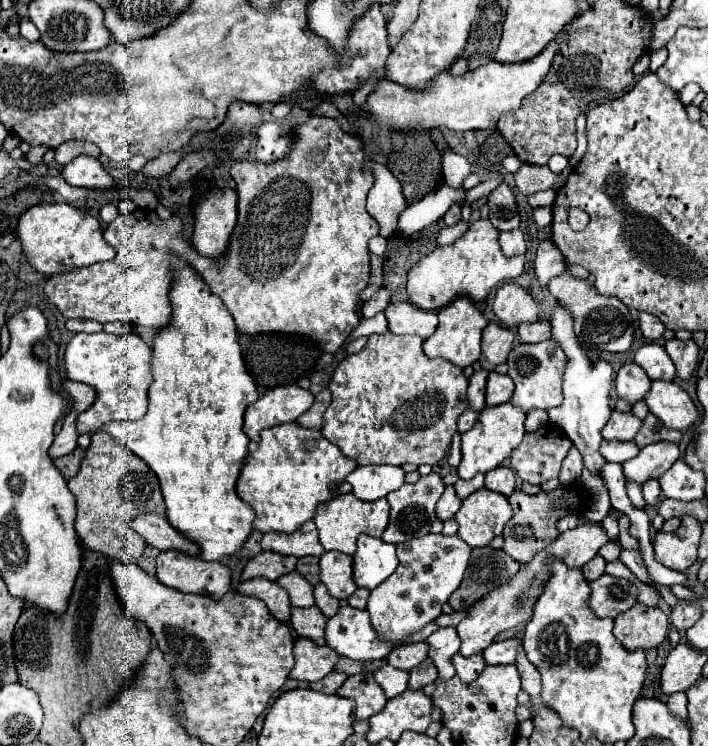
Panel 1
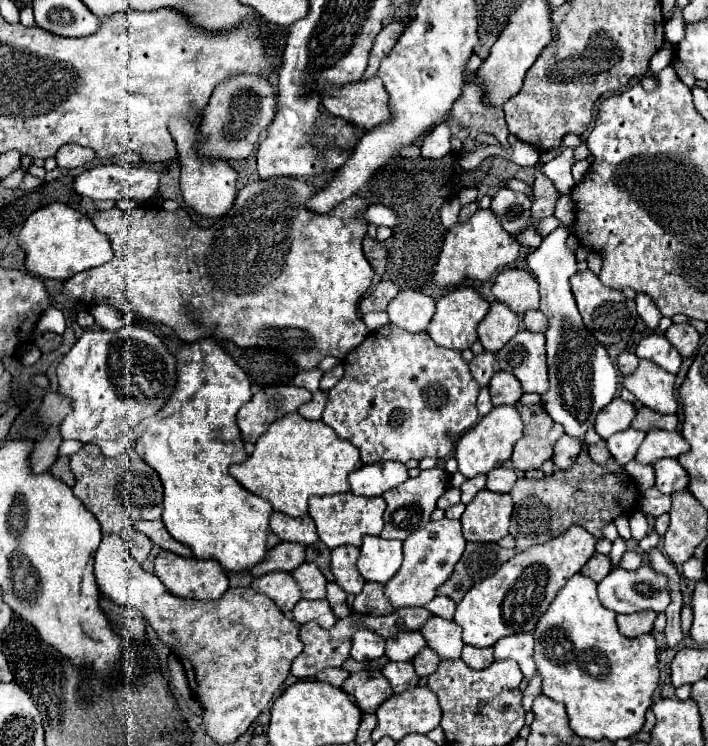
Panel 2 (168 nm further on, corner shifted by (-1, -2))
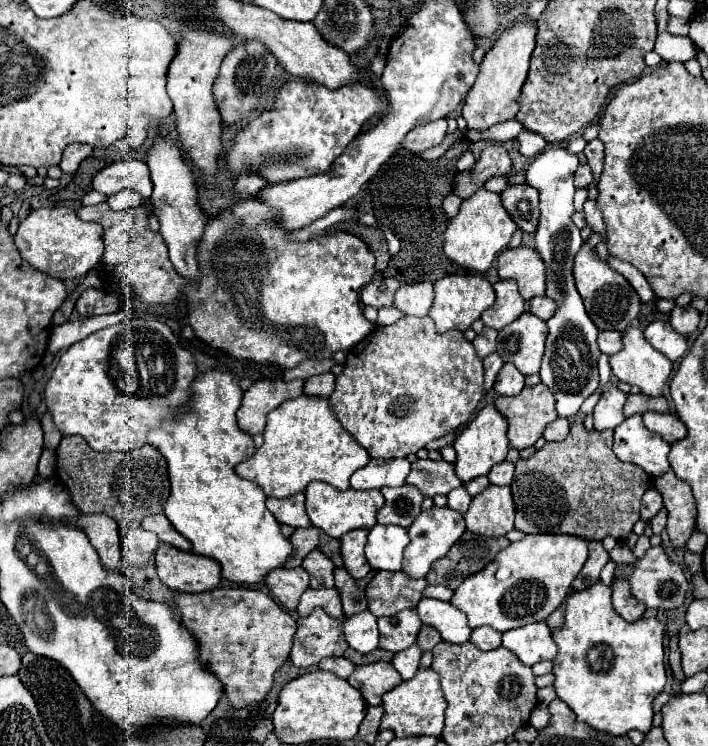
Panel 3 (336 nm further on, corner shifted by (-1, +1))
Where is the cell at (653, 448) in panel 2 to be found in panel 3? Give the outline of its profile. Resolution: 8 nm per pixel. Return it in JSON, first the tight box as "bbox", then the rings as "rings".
{"bbox":[642,411,686,443],"rings":[[[648,411],[642,417],[644,417],[644,425],[650,431],[656,431],[658,435],[662,435],[664,441],[668,441],[668,443],[680,441],[680,439],[686,437],[686,425],[674,413]]]}

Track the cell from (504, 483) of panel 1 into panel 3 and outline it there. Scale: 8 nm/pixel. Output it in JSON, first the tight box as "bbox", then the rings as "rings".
{"bbox":[488,461,514,485],"rings":[[[502,461],[502,463],[496,463],[490,469],[488,479],[490,479],[492,485],[510,485],[512,475],[514,475],[514,465],[508,463],[508,461]]]}

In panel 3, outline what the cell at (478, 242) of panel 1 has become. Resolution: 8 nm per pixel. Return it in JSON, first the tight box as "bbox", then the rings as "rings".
{"bbox":[444,187,516,273],"rings":[[[482,187],[472,197],[464,199],[458,215],[448,221],[444,231],[444,253],[458,265],[484,273],[490,269],[496,255],[508,247],[508,241],[516,229],[516,223],[508,217],[508,211],[500,201],[500,193],[492,193]]]}

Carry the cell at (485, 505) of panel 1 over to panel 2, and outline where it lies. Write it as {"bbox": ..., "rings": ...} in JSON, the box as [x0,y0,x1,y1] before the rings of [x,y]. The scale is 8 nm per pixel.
{"bbox":[460,490,510,542],"rings":[[[480,490],[460,518],[462,534],[468,542],[498,542],[502,536],[508,534],[510,516],[510,494]]]}

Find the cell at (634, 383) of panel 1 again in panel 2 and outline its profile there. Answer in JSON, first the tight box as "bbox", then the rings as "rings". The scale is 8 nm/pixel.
{"bbox":[618,352,640,374],"rings":[[[622,352],[622,354],[618,356],[618,370],[620,370],[622,374],[630,374],[630,372],[636,370],[636,364],[638,364],[638,362],[640,362],[640,360],[638,360],[636,354],[632,354],[632,352]]]}

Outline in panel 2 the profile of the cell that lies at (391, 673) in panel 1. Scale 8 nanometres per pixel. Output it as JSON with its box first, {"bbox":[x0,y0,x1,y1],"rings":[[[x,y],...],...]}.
{"bbox":[382,662,418,694],"rings":[[[388,662],[382,668],[382,674],[390,682],[394,694],[400,694],[418,684],[418,676],[414,672],[412,662]]]}

